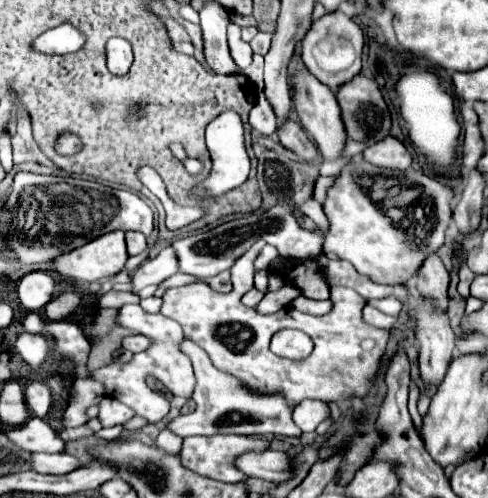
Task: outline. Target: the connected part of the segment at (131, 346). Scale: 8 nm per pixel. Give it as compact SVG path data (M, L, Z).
M143 335L127 336L123 340L123 348L129 352L141 352L147 349L152 343L152 340Z

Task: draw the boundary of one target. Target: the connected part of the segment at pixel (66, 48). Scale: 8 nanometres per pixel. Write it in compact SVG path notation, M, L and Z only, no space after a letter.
M65 22L65 24L59 24L57 28L51 28L45 34L41 34L33 42L33 46L35 46L35 50L39 50L43 54L69 54L69 52L81 50L85 40L87 38L81 30L77 30L73 24Z

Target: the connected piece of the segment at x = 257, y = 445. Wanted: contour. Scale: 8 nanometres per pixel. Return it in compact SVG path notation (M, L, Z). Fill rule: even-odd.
M219 434L219 436L191 436L185 438L183 448L181 448L181 460L183 466L187 466L189 470L219 480L219 482L243 482L249 476L243 474L237 466L235 460L245 454L245 452L263 452L269 450L269 440L265 438L255 438L255 436L237 436L237 434Z

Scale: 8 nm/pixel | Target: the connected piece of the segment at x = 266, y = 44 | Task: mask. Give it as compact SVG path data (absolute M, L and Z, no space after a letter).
M259 31L251 40L251 48L257 54L265 54L271 45L272 33Z

